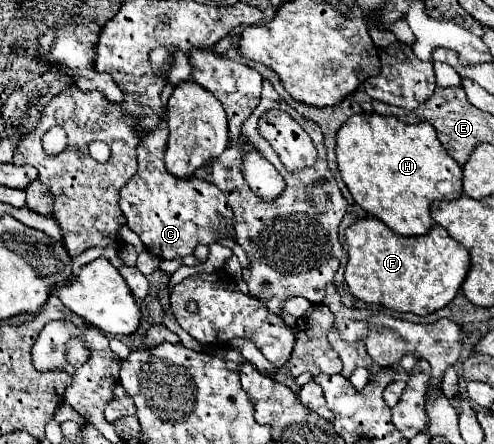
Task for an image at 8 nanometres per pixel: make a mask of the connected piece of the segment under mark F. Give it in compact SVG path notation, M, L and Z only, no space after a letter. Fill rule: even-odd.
M365 217L345 231L345 241L349 247L349 261L345 267L349 293L363 303L379 303L389 309L409 311L415 315L429 315L453 301L471 265L465 247L453 241L439 225L433 225L427 235L401 237L395 235L381 219Z

